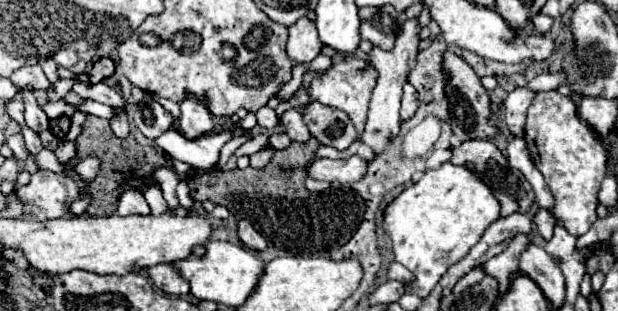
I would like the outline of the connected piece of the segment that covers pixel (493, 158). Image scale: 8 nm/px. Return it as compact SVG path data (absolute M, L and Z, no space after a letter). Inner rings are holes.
M473 139L473 141L465 141L461 143L457 149L453 149L453 157L451 163L455 165L467 165L471 163L475 173L493 189L495 197L501 203L501 215L513 215L513 213L529 213L531 207L535 205L535 193L531 191L531 185L527 183L527 179L523 179L523 175L517 169L511 169L505 155L487 139Z

